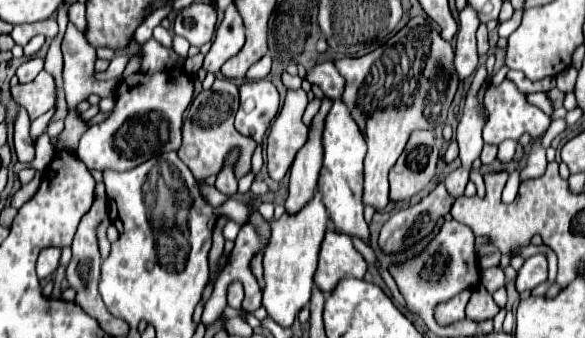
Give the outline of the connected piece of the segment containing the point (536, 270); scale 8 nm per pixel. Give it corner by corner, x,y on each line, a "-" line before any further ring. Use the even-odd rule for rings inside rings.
538,253
524,261
516,277
516,291
522,293
526,289
534,289
544,283
548,277
548,259
544,253

